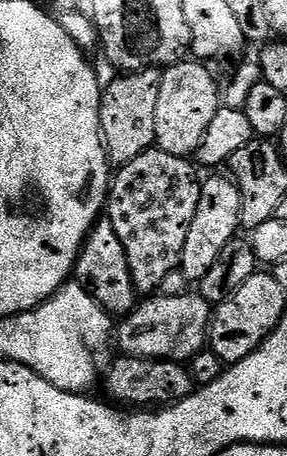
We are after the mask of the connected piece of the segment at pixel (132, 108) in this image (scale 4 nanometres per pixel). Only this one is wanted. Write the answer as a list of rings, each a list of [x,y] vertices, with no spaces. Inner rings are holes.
[[[148,68],[142,72],[117,74],[117,77],[110,84],[104,85],[101,93],[101,105],[99,106],[99,122],[101,123],[101,141],[105,143],[105,155],[108,156],[110,165],[127,164],[156,145],[155,110],[159,103],[160,85],[161,72],[155,68]]]

